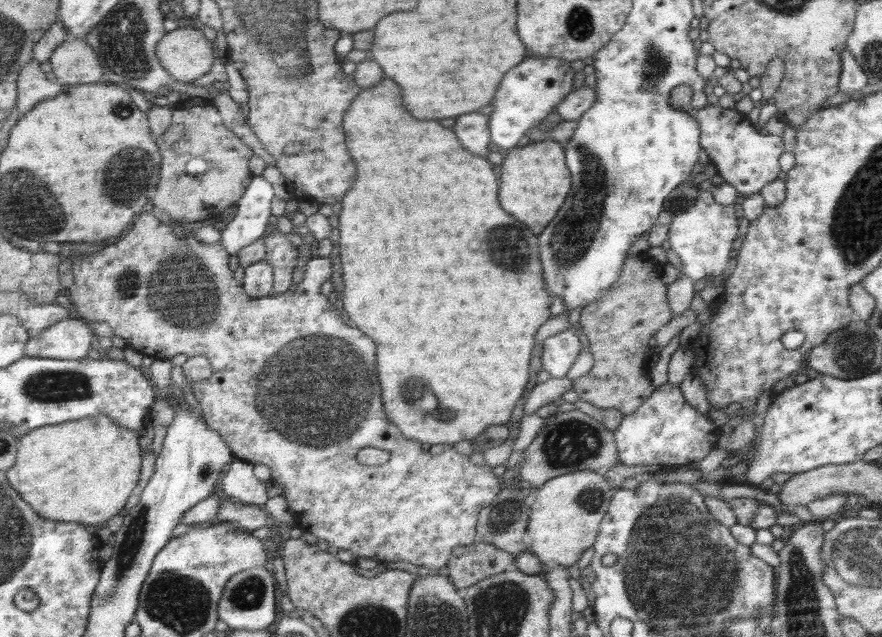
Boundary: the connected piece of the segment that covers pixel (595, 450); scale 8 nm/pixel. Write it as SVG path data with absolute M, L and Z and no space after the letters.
M578 409L556 412L547 418L546 425L536 434L532 443L525 448L525 459L515 477L527 480L535 488L561 474L589 470L606 473L618 464L618 449L612 430Z

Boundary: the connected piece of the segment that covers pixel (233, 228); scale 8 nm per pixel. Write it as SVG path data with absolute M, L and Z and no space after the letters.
M261 175L253 177L250 186L245 188L244 194L236 203L237 212L224 231L221 232L222 247L226 248L230 256L238 254L246 246L257 242L264 236L270 214L270 204L274 195L274 188Z

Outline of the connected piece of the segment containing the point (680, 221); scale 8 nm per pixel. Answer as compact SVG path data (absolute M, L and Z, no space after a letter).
M702 190L693 206L677 214L673 226L670 226L670 246L682 261L683 274L694 282L706 279L706 276L722 275L736 238L738 220L734 214L734 204L716 203L712 190Z

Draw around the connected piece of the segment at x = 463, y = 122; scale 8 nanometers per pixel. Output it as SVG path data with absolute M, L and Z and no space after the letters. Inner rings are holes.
M469 112L458 117L452 128L458 130L458 138L462 138L462 146L466 146L466 150L486 158L491 152L488 149L491 142L488 123L488 115Z

